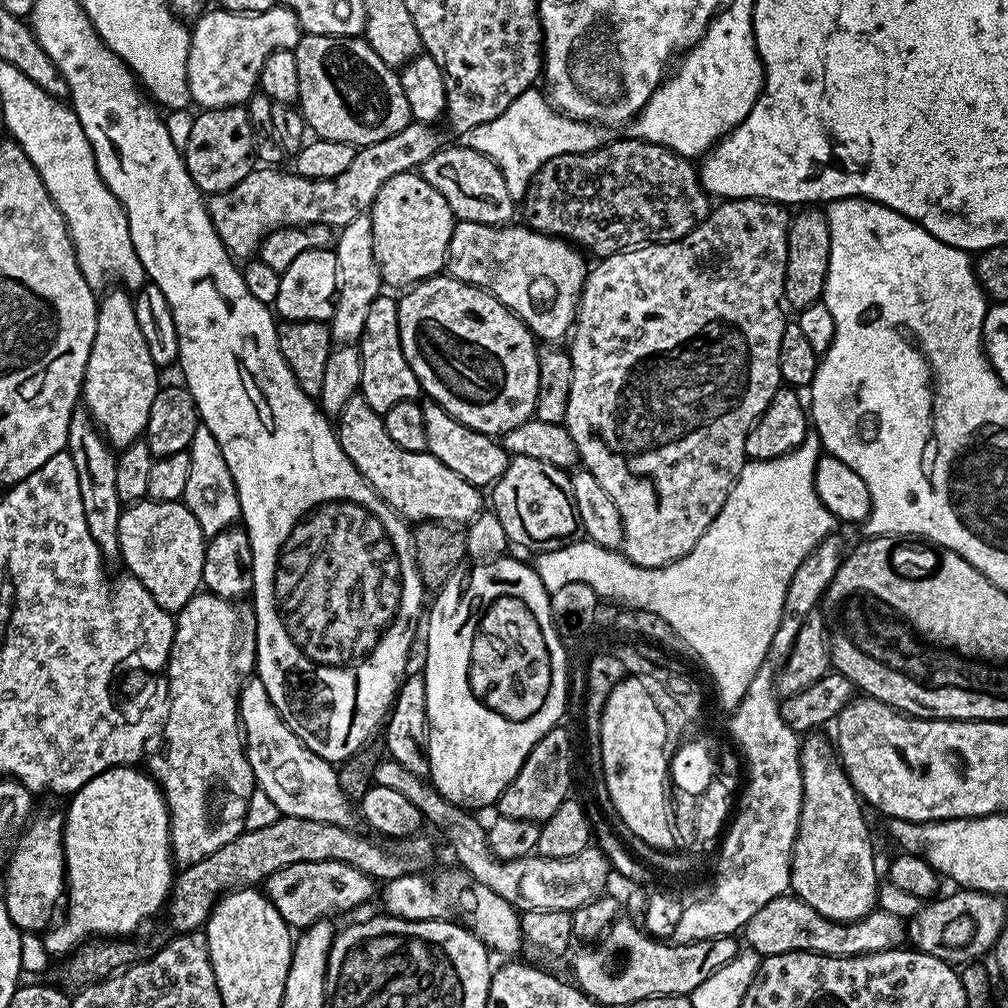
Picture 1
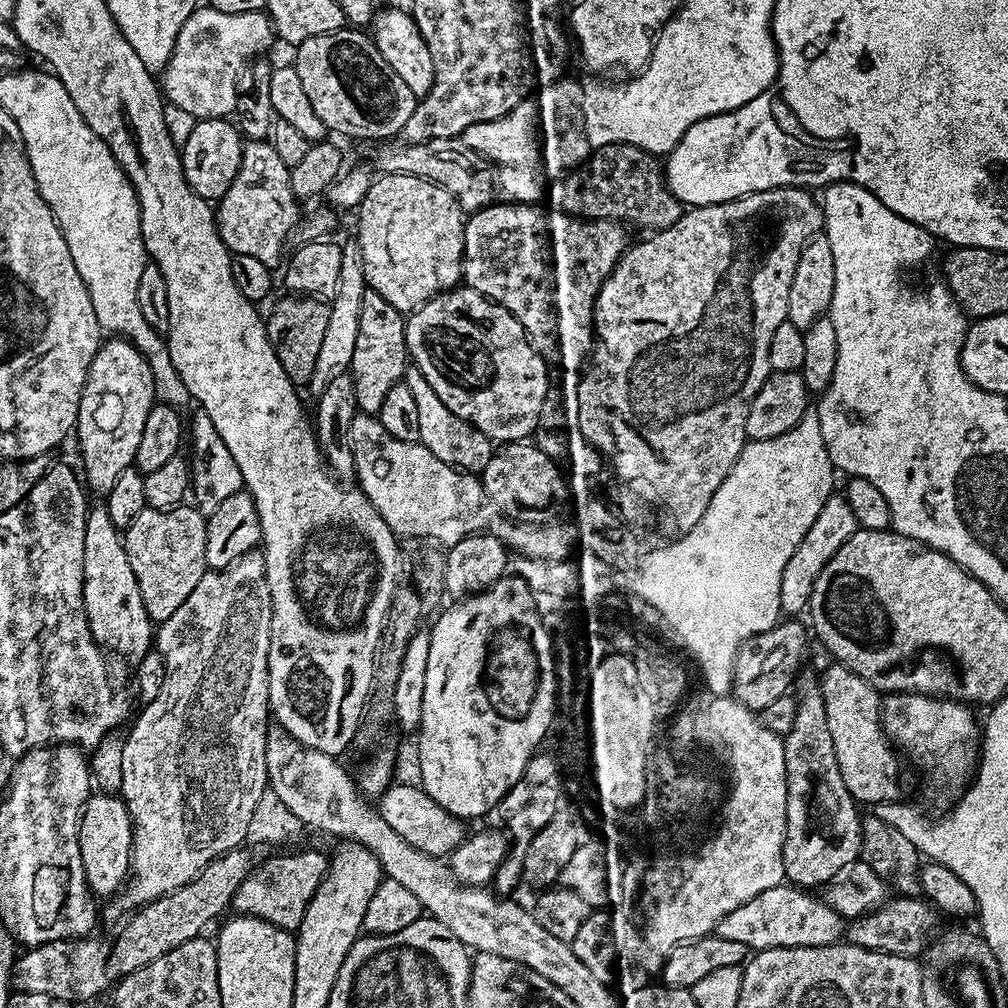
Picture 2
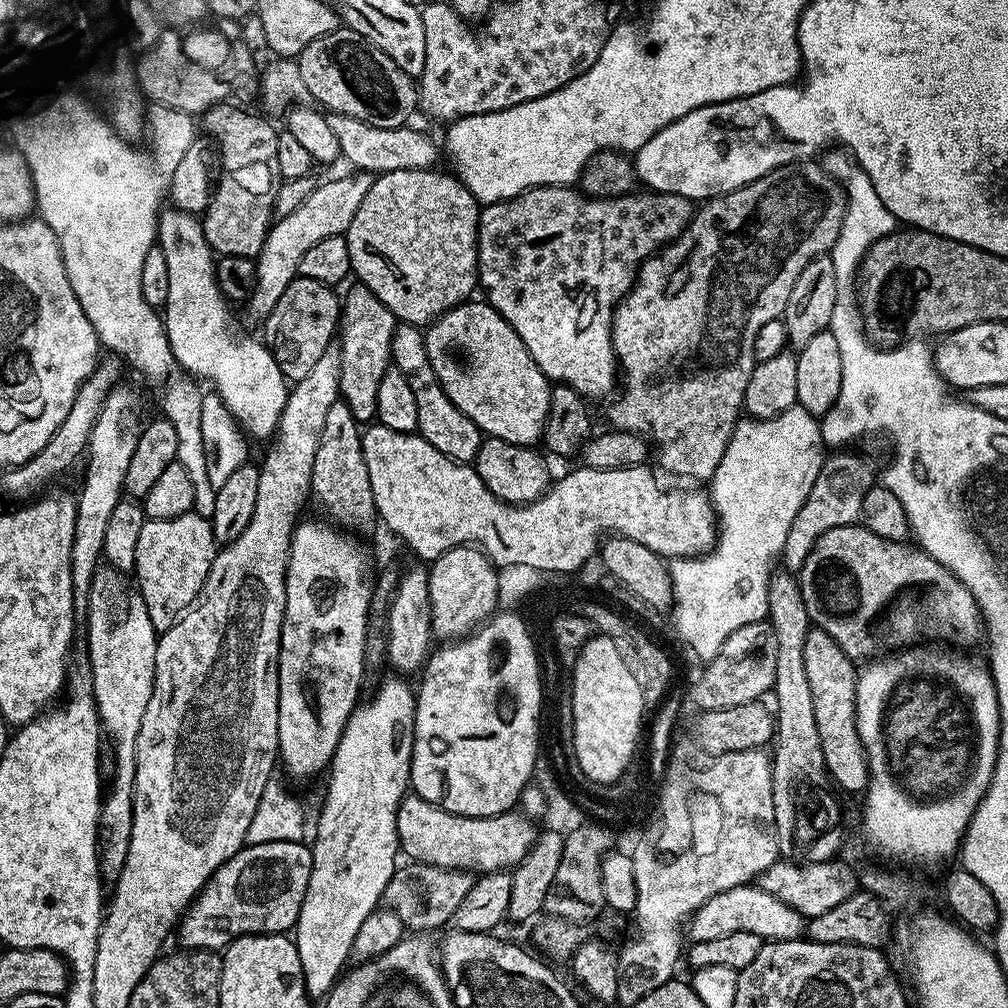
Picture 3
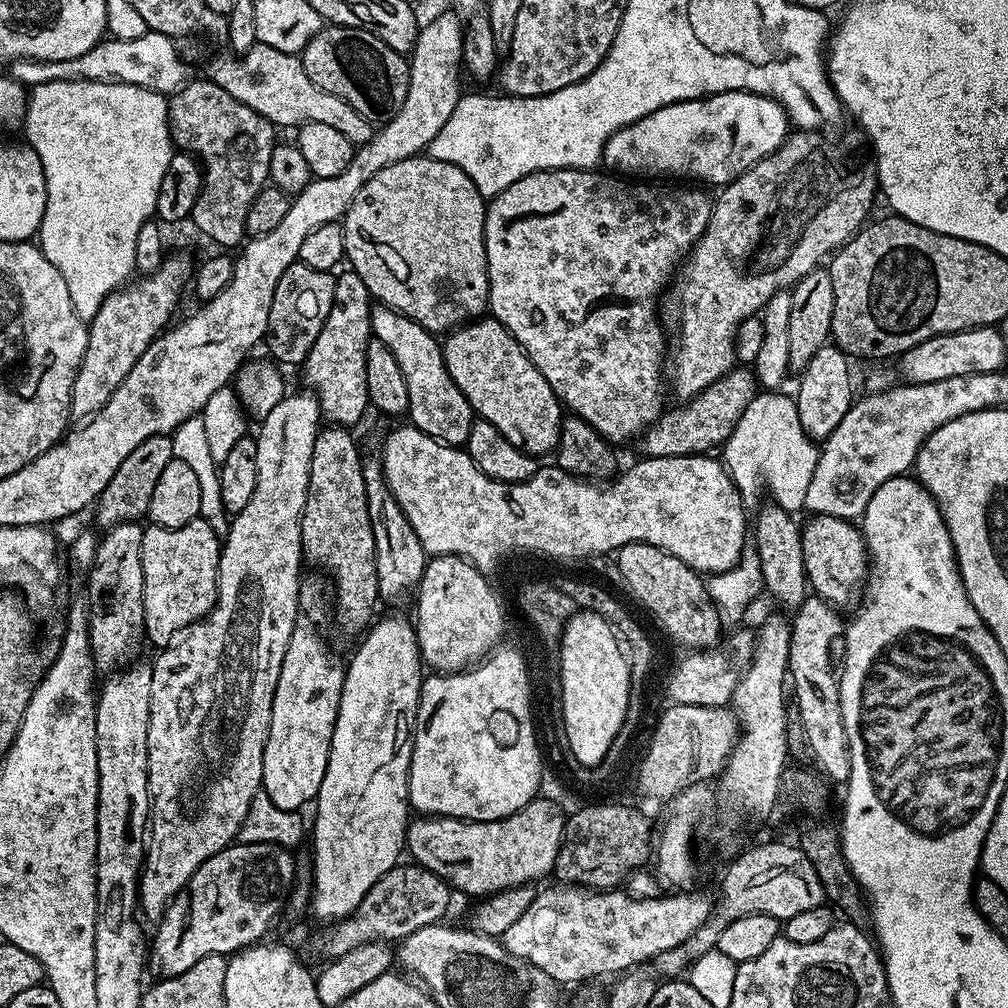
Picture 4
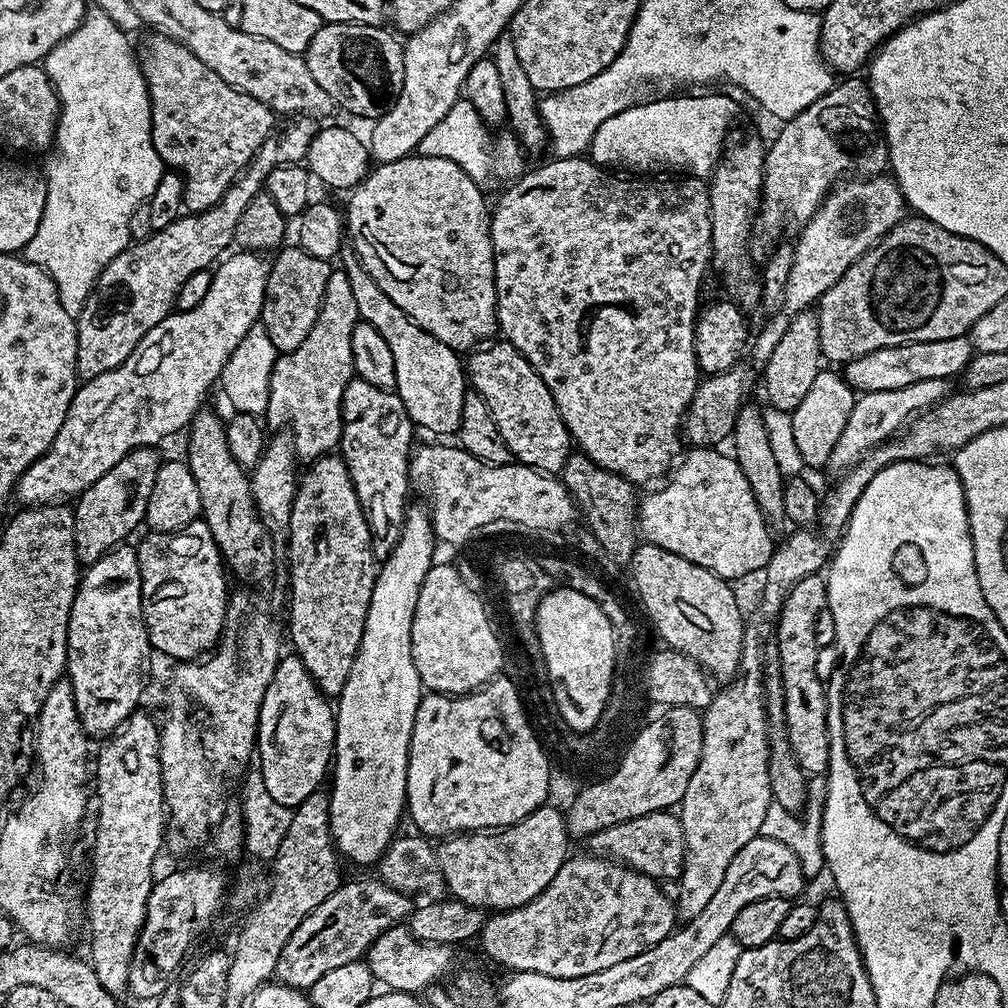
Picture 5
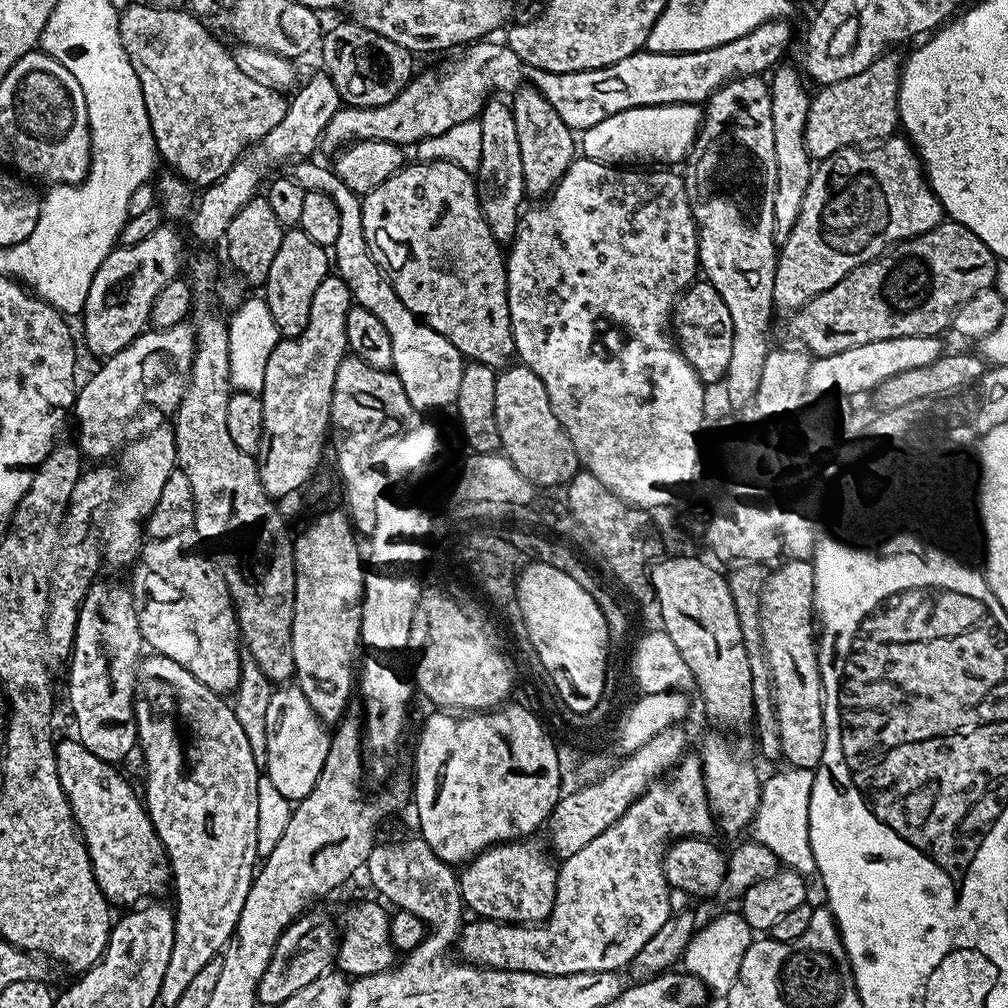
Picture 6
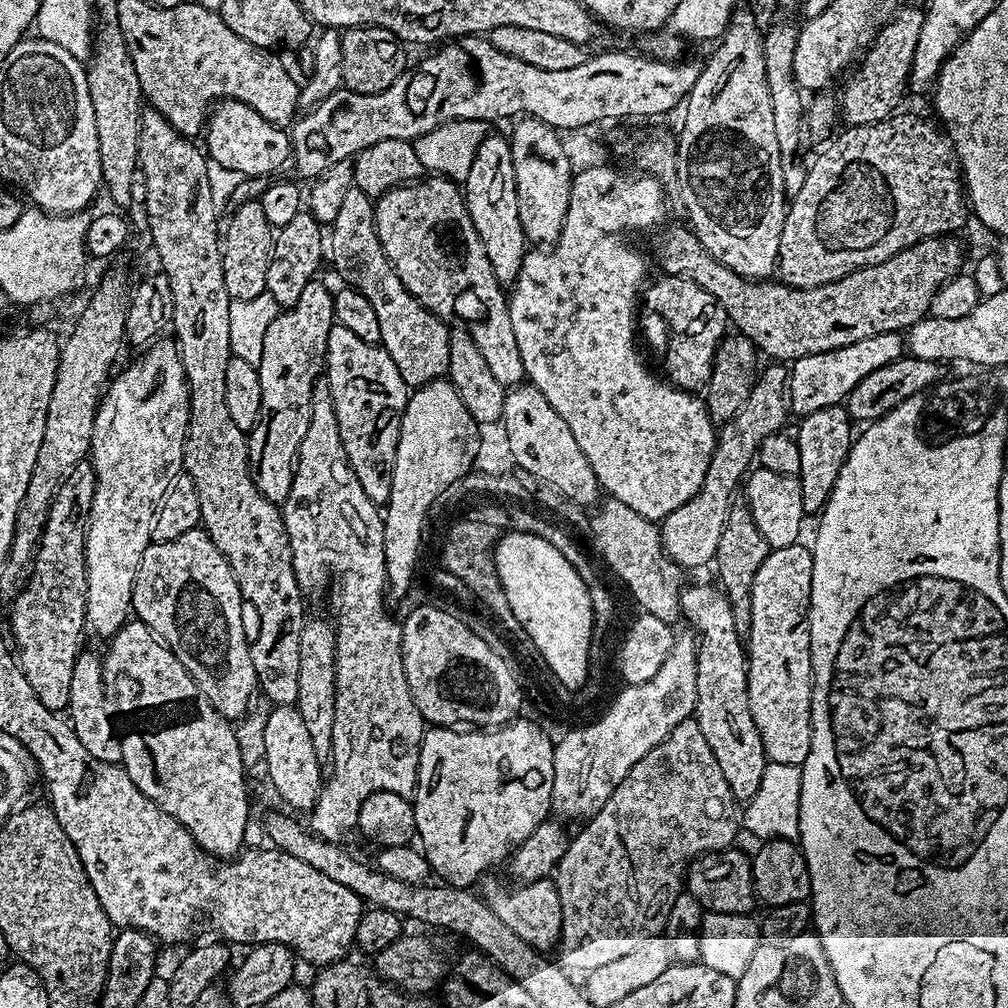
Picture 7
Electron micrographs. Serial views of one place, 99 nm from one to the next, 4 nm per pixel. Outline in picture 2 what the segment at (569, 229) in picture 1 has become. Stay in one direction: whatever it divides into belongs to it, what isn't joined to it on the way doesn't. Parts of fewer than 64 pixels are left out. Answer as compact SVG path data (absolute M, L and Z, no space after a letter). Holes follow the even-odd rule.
M607 144L587 161L563 177L560 204L571 217L607 221L625 216L632 224L647 230L669 228L682 215L682 205L668 190L665 173L655 155L633 144Z

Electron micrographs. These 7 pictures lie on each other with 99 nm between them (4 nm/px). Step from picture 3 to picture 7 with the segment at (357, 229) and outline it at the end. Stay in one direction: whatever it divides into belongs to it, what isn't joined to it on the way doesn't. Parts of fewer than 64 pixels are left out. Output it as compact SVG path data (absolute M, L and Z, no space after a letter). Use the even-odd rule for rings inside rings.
M432 174L382 193L374 207L378 242L402 286L434 315L456 315L474 338L482 358L486 358L490 374L506 390L525 383L522 350L518 350L514 326L510 326L508 296L498 278L494 278L494 266L486 258L474 222L470 222L461 185L446 176Z

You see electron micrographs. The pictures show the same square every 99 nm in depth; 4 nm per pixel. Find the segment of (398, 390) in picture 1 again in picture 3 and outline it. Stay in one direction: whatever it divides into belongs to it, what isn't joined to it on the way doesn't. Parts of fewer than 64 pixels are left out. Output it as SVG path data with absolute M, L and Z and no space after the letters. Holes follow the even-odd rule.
M352 283L347 285L348 293L342 296L340 336L346 340L356 340L356 348L343 349L340 396L344 404L350 406L357 422L368 422L376 414L378 382L382 382L382 374L392 364L392 335L396 333L398 319L364 284Z

